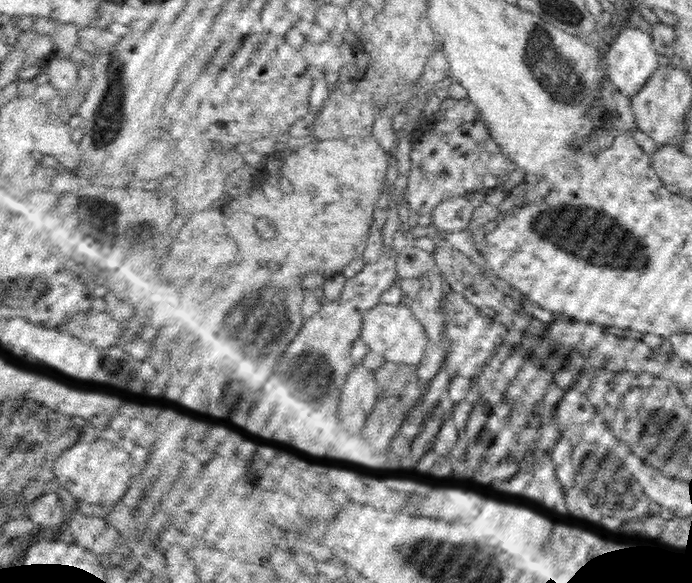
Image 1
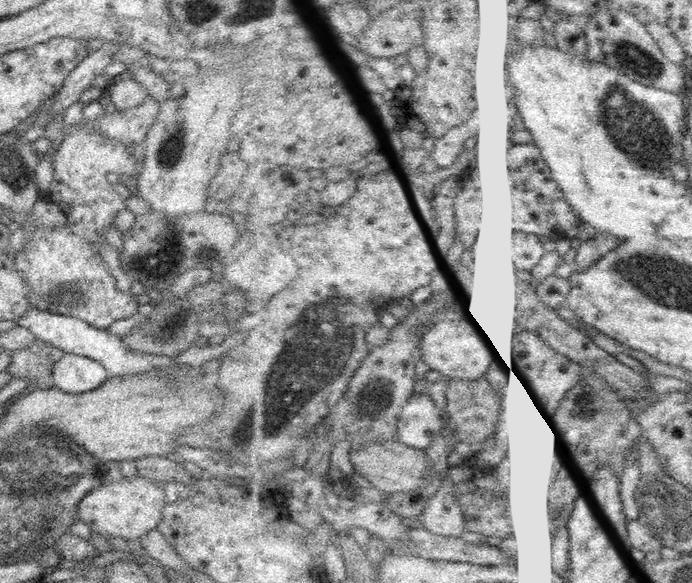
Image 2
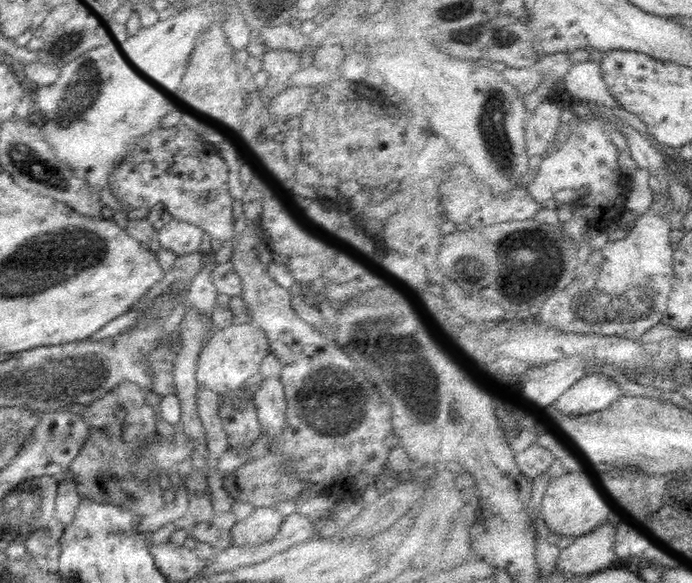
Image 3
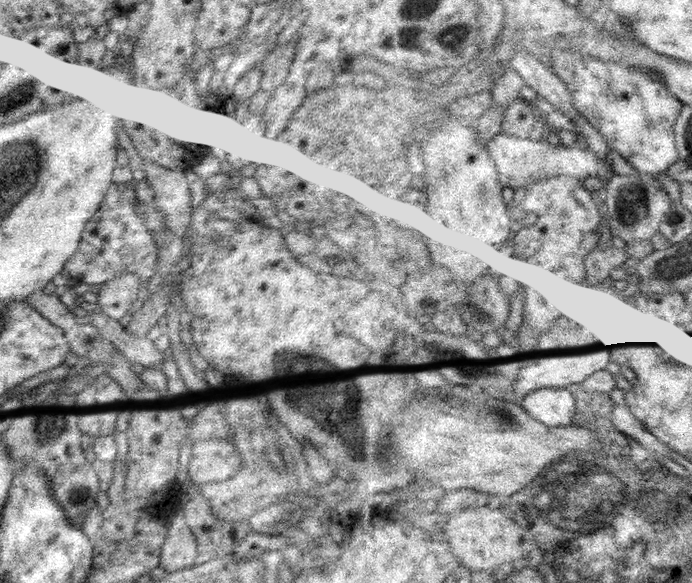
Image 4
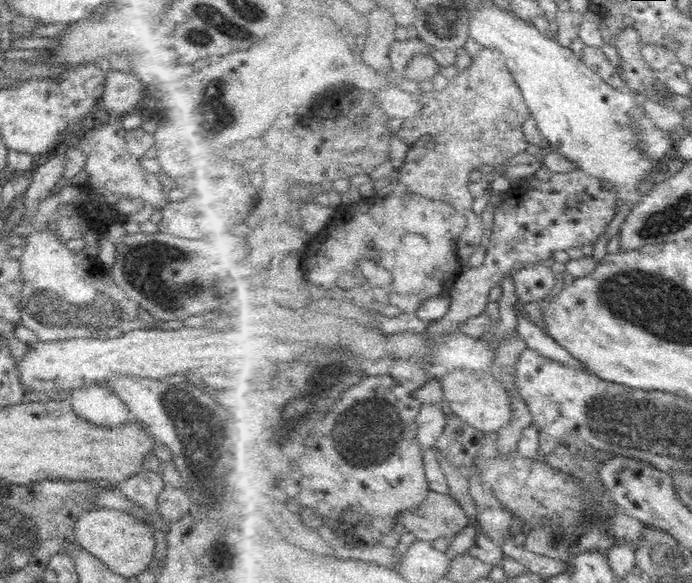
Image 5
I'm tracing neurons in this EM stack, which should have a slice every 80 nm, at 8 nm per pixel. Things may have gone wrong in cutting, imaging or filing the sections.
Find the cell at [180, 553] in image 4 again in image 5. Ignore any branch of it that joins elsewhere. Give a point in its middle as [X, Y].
[424, 565]

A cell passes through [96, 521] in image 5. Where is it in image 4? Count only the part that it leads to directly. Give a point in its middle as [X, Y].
[483, 539]

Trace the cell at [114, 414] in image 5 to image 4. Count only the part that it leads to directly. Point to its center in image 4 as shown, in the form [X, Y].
[555, 407]

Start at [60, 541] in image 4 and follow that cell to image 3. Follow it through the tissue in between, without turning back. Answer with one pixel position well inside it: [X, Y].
[100, 549]

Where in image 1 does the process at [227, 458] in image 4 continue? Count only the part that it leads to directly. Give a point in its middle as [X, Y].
[360, 393]

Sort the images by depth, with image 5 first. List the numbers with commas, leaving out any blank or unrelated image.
5, 3, 1, 2, 4

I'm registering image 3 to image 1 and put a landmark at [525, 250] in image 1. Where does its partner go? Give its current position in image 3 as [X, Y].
[107, 274]

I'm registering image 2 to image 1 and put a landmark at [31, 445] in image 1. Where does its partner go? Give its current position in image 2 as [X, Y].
[52, 486]

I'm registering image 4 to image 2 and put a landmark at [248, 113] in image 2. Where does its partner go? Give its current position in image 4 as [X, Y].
[407, 148]

